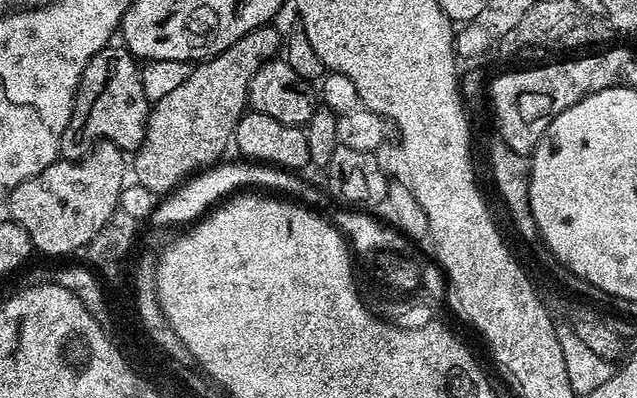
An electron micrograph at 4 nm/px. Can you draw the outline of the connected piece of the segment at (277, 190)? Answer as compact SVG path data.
M219 160L213 166L207 166L197 174L190 175L182 185L165 195L153 212L152 222L158 226L185 227L197 222L211 208L239 192L261 192L311 208L322 208L322 205L328 202L327 195L321 189L318 191L308 179L302 178L306 176L301 173L286 170L282 166L273 166L270 162L226 161Z

